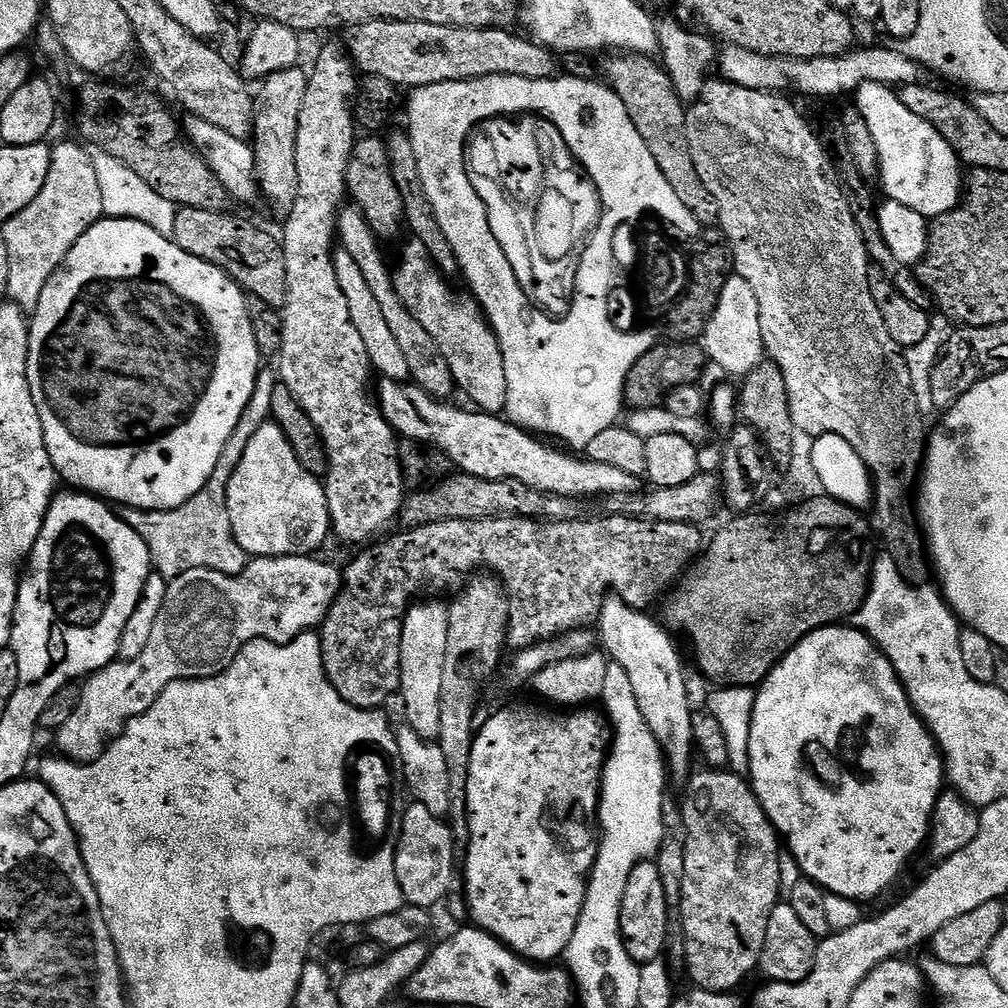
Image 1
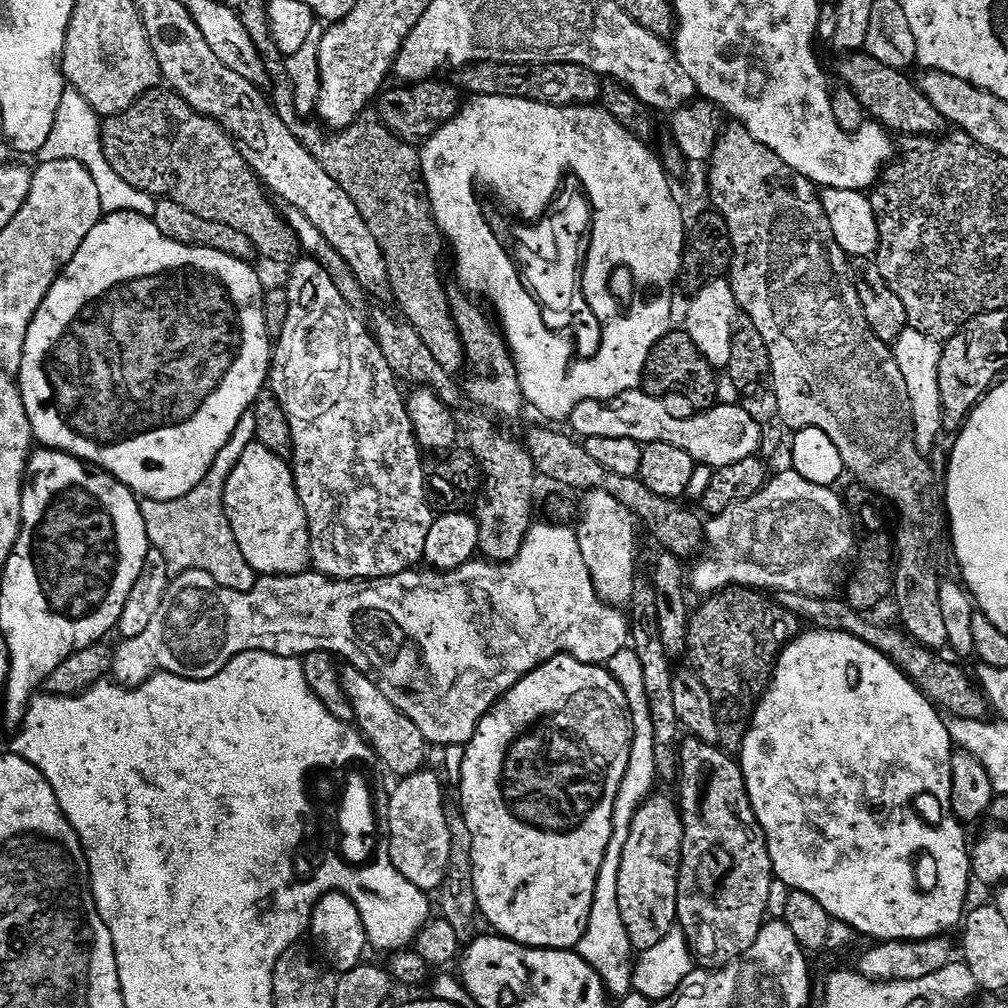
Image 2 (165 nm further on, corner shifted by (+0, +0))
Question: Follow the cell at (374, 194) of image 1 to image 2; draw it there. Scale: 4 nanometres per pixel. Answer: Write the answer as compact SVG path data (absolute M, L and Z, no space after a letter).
M291 95L280 96L274 103L275 111L278 113L284 125L302 142L302 146L314 159L320 163L322 170L350 194L350 202L358 206L358 214L362 214L362 222L370 228L370 234L374 234L374 242L382 252L382 258L386 262L386 274L390 280L390 296L400 307L399 315L403 317L408 325L418 330L418 338L426 342L427 349L434 356L434 362L442 366L451 374L458 373L460 368L465 367L464 347L458 338L458 332L452 321L452 311L448 305L449 289L444 288L444 276L440 273L440 255L446 252L446 241L436 224L436 218L432 215L432 204L428 201L428 187L424 184L424 167L420 161L421 149L413 146L409 141L400 140L379 119L372 120L357 119L348 128L328 131L319 123L311 124L308 120L299 120L296 112L292 109L294 103Z

